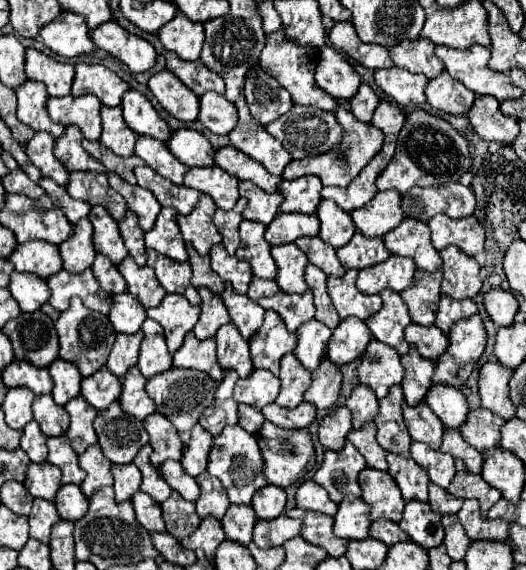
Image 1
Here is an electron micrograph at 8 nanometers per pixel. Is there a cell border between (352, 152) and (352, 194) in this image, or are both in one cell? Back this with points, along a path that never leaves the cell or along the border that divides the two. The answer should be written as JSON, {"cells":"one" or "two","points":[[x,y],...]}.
{"cells":"two","points":[[324,186],[347,187],[362,172],[365,165],[379,153]]}

